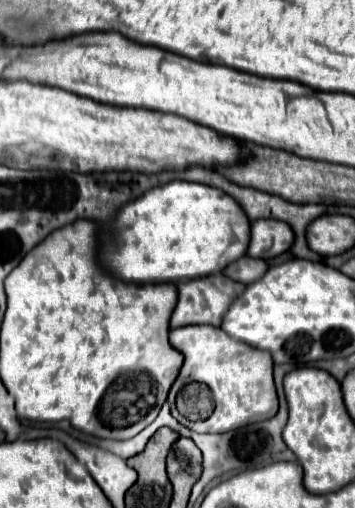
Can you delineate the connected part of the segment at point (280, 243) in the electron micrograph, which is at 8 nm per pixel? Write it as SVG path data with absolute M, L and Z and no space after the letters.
M256 219L250 223L250 245L246 255L254 259L272 259L290 249L292 229L278 219Z

